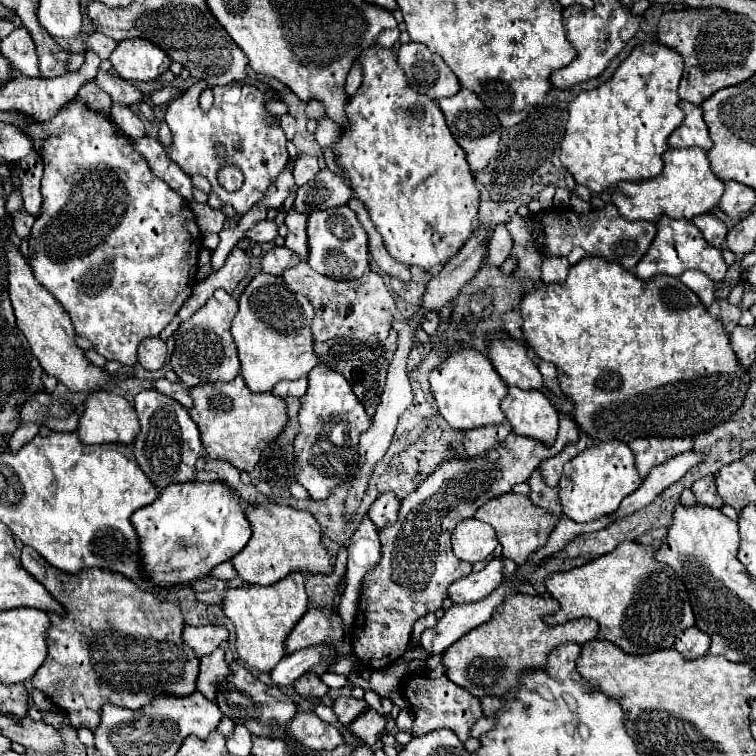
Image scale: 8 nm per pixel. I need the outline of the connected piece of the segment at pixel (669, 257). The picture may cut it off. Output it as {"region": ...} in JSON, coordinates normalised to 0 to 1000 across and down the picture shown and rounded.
{"region":[[[876,284],[876,290],[868,298],[870,298],[870,308],[868,308],[865,321],[860,324],[860,332],[839,353],[839,364],[844,369],[860,369],[865,364],[899,366],[910,356],[926,356],[944,374],[955,372],[958,361],[963,358],[963,351],[955,343],[955,332],[947,327],[939,327],[939,321],[934,321],[934,316],[929,313],[929,308],[923,306],[923,300],[915,292],[886,290],[884,284]]]}

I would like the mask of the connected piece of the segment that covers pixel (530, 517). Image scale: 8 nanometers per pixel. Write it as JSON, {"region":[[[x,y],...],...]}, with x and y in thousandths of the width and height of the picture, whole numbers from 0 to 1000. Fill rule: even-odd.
{"region":[[[669,652],[664,657],[648,660],[643,668],[638,668],[638,673],[632,673],[627,687],[651,694],[656,702],[659,718],[664,721],[664,734],[688,747],[693,747],[698,734],[714,726],[725,716],[728,705],[738,694],[738,684],[722,681],[722,676],[717,676],[714,671],[706,671],[706,665],[698,657],[683,655],[683,652]]]}

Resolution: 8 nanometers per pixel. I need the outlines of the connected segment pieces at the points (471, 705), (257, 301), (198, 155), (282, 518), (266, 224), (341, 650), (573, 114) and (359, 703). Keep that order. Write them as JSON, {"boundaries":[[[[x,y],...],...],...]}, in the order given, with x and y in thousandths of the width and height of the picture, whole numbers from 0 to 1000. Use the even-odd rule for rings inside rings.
{"boundaries":[[[[541,893],[532,899],[530,909],[534,919],[540,922],[545,943],[548,943],[548,962],[545,962],[548,972],[561,972],[574,964],[590,962],[590,964],[598,964],[608,980],[616,980],[622,962],[638,948],[635,927],[627,919],[622,919],[622,914],[616,914],[616,911],[601,906],[595,898],[590,898],[590,893],[579,898],[570,898],[561,893],[558,896]]],[[[341,361],[323,382],[315,401],[317,401],[317,411],[307,425],[307,446],[315,459],[315,475],[320,483],[317,496],[323,499],[328,515],[333,520],[354,520],[368,504],[397,501],[407,496],[407,491],[421,480],[421,472],[415,467],[415,448],[410,440],[413,417],[415,417],[410,398],[405,398],[402,390],[384,385],[370,366]]],[[[259,107],[235,131],[222,136],[217,155],[228,173],[228,194],[222,197],[222,205],[249,231],[270,231],[294,269],[304,269],[312,282],[325,282],[349,261],[357,242],[362,242],[362,237],[381,216],[378,179],[370,165],[357,157],[357,149],[349,142],[352,131],[368,131],[368,126],[360,128],[357,123],[349,123],[325,110],[304,110],[294,115],[280,115],[283,139],[275,147],[267,147],[262,131],[270,118],[272,110]],[[291,192],[296,194],[299,205],[288,205],[286,194]],[[312,192],[317,192],[317,200],[312,197]],[[296,218],[312,218],[323,229],[325,239],[320,250],[302,255],[291,247],[286,231]]],[[[344,665],[344,668],[331,668],[325,673],[325,687],[333,694],[333,710],[328,716],[328,721],[312,734],[312,739],[307,737],[307,747],[312,742],[312,755],[315,761],[333,774],[360,774],[370,766],[376,766],[381,758],[389,755],[410,755],[410,758],[437,758],[437,734],[434,729],[426,724],[426,705],[423,705],[423,694],[421,689],[407,679],[407,676],[392,676],[389,671],[381,668],[368,668],[368,665]]],[[[349,290],[347,295],[336,298],[331,306],[325,306],[325,313],[336,321],[354,321],[354,319],[362,319],[368,311],[368,298],[357,290]]],[[[410,806],[399,813],[399,819],[392,824],[392,829],[384,835],[384,840],[376,848],[378,866],[386,866],[397,858],[415,856],[426,848],[442,851],[446,874],[458,866],[470,870],[466,853],[454,845],[454,831],[450,824],[450,813],[431,806]]],[[[852,57],[839,62],[807,107],[786,120],[767,123],[751,139],[751,163],[741,192],[741,213],[759,231],[762,242],[791,255],[820,239],[860,237],[876,226],[876,202],[884,197],[881,184],[905,160],[902,144],[897,142],[897,112],[902,97],[905,81],[894,65],[886,65],[878,57]]],[[[447,922],[442,927],[442,943],[455,959],[463,959],[471,948],[476,948],[489,933],[481,925],[468,925],[468,922]]]]}

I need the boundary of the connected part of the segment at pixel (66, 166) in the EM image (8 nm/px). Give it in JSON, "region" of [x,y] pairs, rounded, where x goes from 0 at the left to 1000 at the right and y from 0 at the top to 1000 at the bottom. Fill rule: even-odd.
{"region":[[[108,131],[90,134],[77,147],[77,152],[69,155],[66,160],[45,160],[45,157],[40,157],[29,173],[40,181],[45,200],[53,205],[53,210],[58,216],[58,237],[56,237],[56,250],[53,250],[56,253],[56,282],[45,292],[42,308],[40,308],[40,340],[37,340],[37,348],[40,348],[42,358],[45,358],[45,366],[85,406],[85,411],[90,414],[90,419],[93,419],[93,425],[98,430],[101,443],[111,443],[114,448],[119,448],[124,462],[138,475],[159,478],[161,483],[177,483],[180,480],[183,454],[188,448],[193,448],[193,446],[209,446],[212,438],[230,422],[235,409],[246,401],[246,396],[254,388],[254,361],[259,364],[259,358],[262,358],[262,335],[265,335],[265,316],[267,316],[265,313],[267,308],[265,308],[265,303],[259,298],[259,287],[251,279],[249,269],[198,226],[193,210],[175,194],[175,187],[156,173],[151,160],[143,157],[140,152],[130,149],[130,147],[116,144],[116,139]]]}

